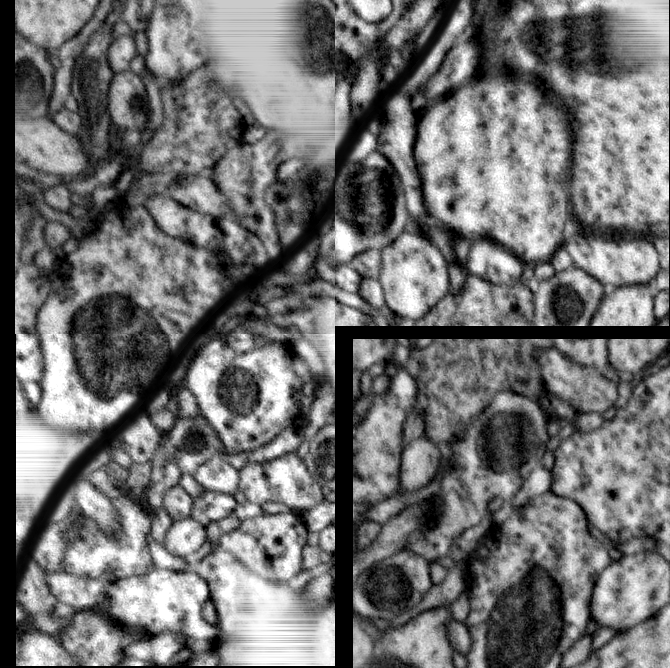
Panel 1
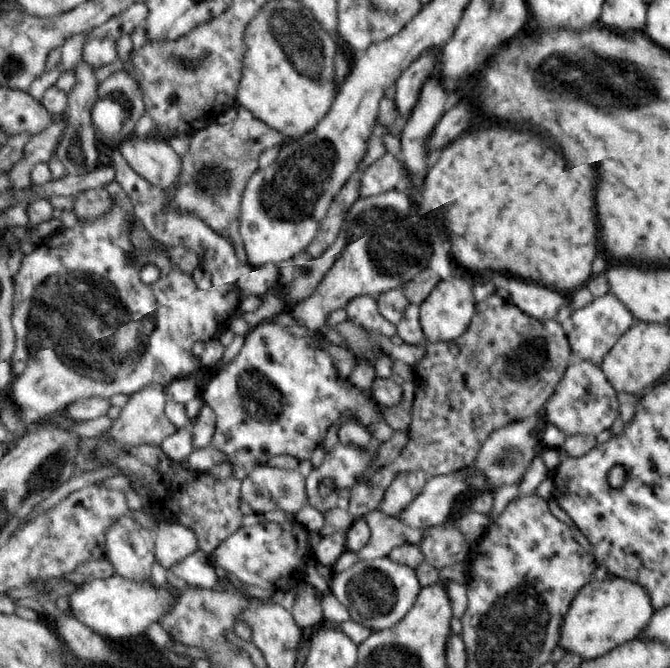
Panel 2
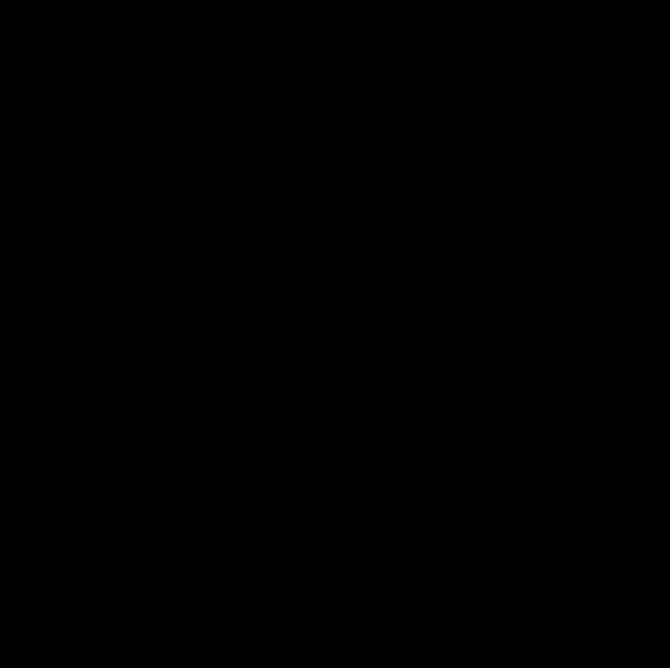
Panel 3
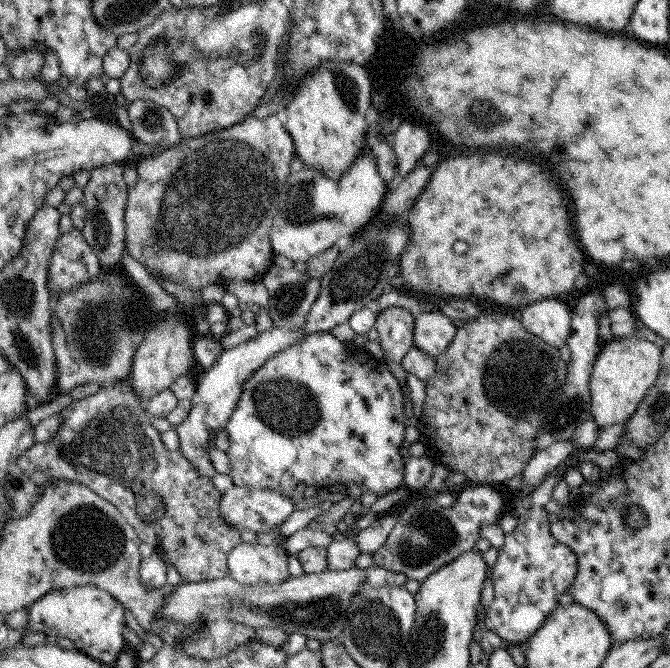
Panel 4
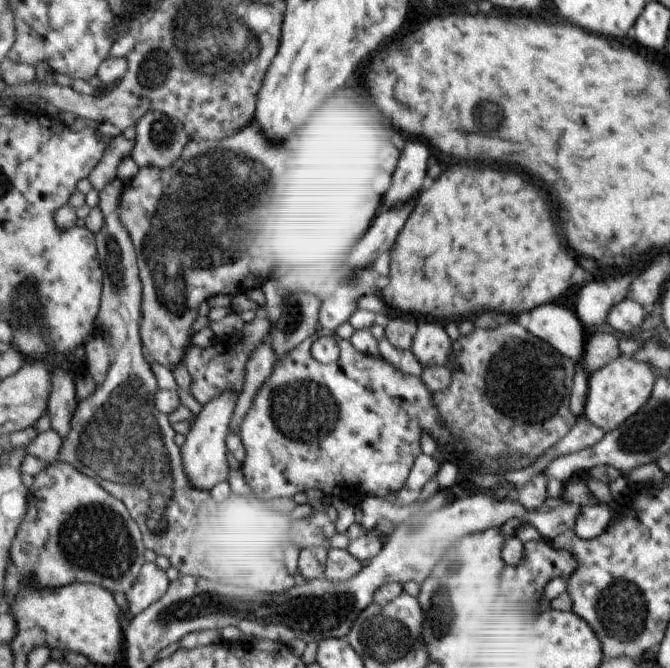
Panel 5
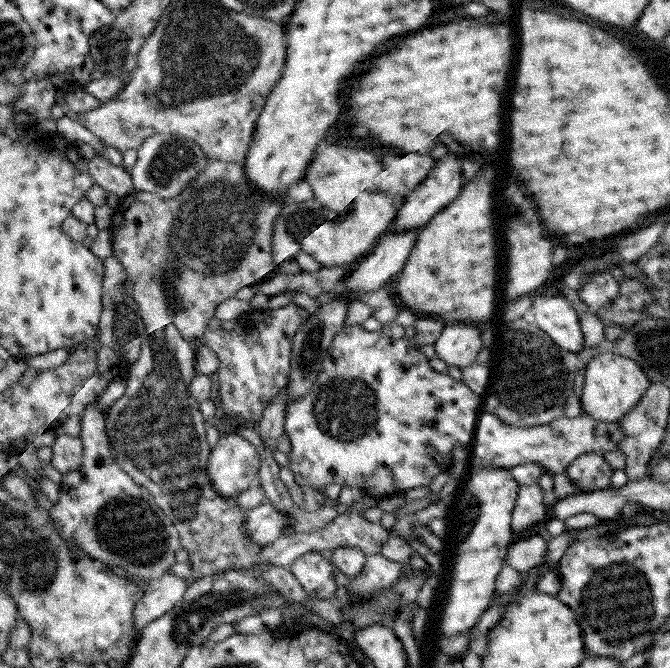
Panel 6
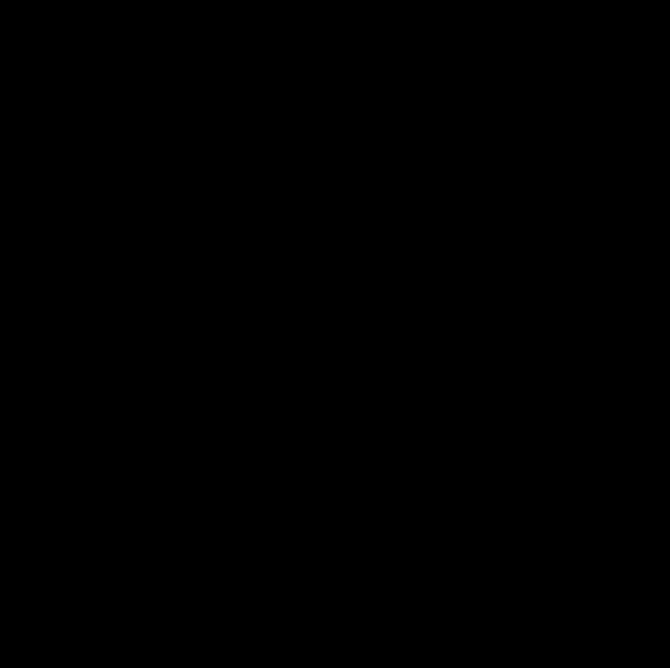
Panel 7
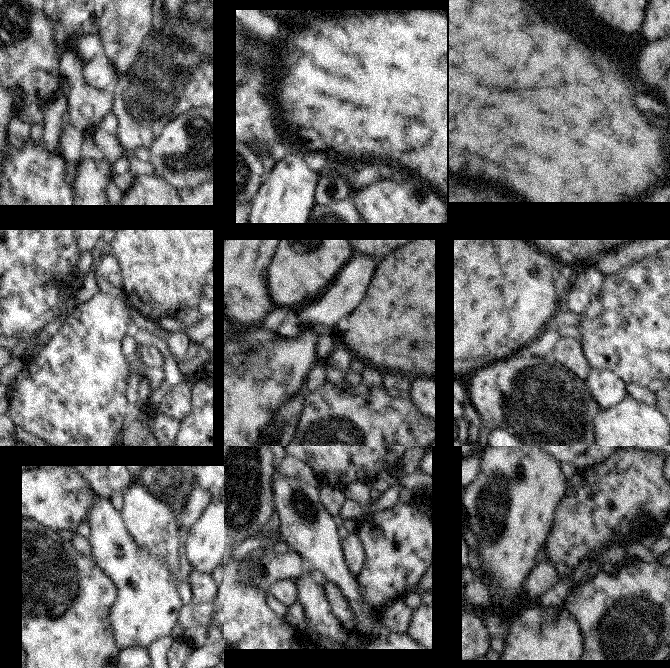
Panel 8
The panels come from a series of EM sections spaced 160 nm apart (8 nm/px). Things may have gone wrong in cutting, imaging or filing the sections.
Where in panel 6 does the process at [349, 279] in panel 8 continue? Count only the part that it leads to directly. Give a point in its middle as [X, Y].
[434, 196]

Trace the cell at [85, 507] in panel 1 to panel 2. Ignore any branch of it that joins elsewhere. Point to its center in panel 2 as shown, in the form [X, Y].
[131, 550]

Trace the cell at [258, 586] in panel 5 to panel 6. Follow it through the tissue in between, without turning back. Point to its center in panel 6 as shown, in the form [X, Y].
[316, 574]

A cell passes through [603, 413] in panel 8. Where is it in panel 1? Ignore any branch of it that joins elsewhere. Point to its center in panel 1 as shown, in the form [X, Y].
[625, 317]

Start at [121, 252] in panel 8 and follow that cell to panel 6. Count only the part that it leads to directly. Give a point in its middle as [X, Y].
[187, 256]

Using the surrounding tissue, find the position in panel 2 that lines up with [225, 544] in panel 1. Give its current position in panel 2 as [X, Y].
[219, 545]

